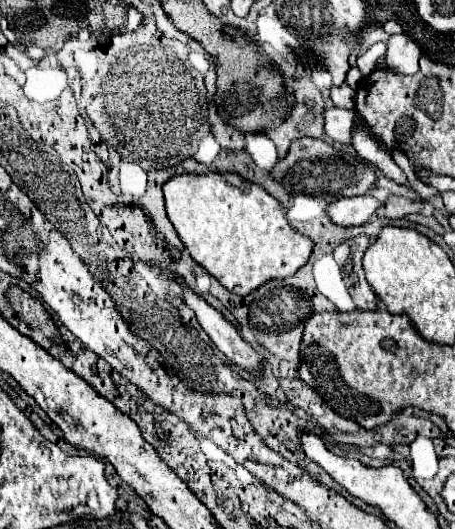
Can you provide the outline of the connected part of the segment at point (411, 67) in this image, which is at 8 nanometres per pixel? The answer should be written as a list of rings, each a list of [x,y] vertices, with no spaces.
[[[392,35],[388,39],[386,65],[402,75],[414,75],[418,71],[420,47],[408,35]]]

